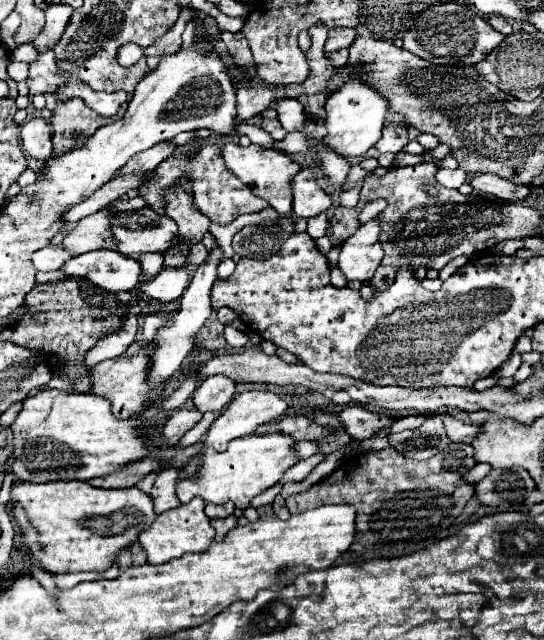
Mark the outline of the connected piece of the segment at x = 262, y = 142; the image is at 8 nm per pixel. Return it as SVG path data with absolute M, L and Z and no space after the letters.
M243 124L243 126L239 126L237 130L239 130L239 134L245 134L253 144L259 144L259 146L263 146L263 148L271 148L271 142L273 142L271 136L267 136L265 130L261 130L259 126Z

